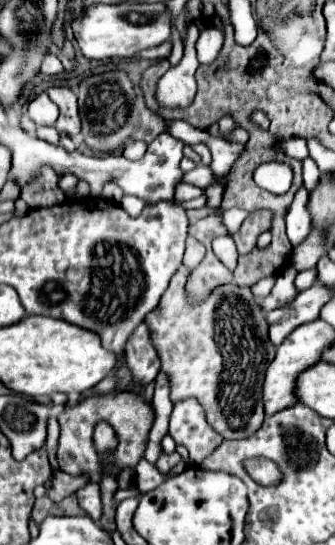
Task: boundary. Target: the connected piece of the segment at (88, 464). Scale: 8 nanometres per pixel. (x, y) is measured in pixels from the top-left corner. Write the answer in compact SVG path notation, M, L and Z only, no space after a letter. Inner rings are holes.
M114 391L108 395L90 393L78 403L68 403L58 415L58 421L62 429L60 445L58 445L60 469L68 475L86 475L88 483L98 483L104 475L104 467L102 467L102 455L96 451L92 441L96 423L106 421L118 437L118 447L112 451L112 457L114 457L114 473L120 475L122 469L134 469L138 461L144 457L146 443L148 443L146 439L156 421L156 413L142 395L128 393L128 391Z

